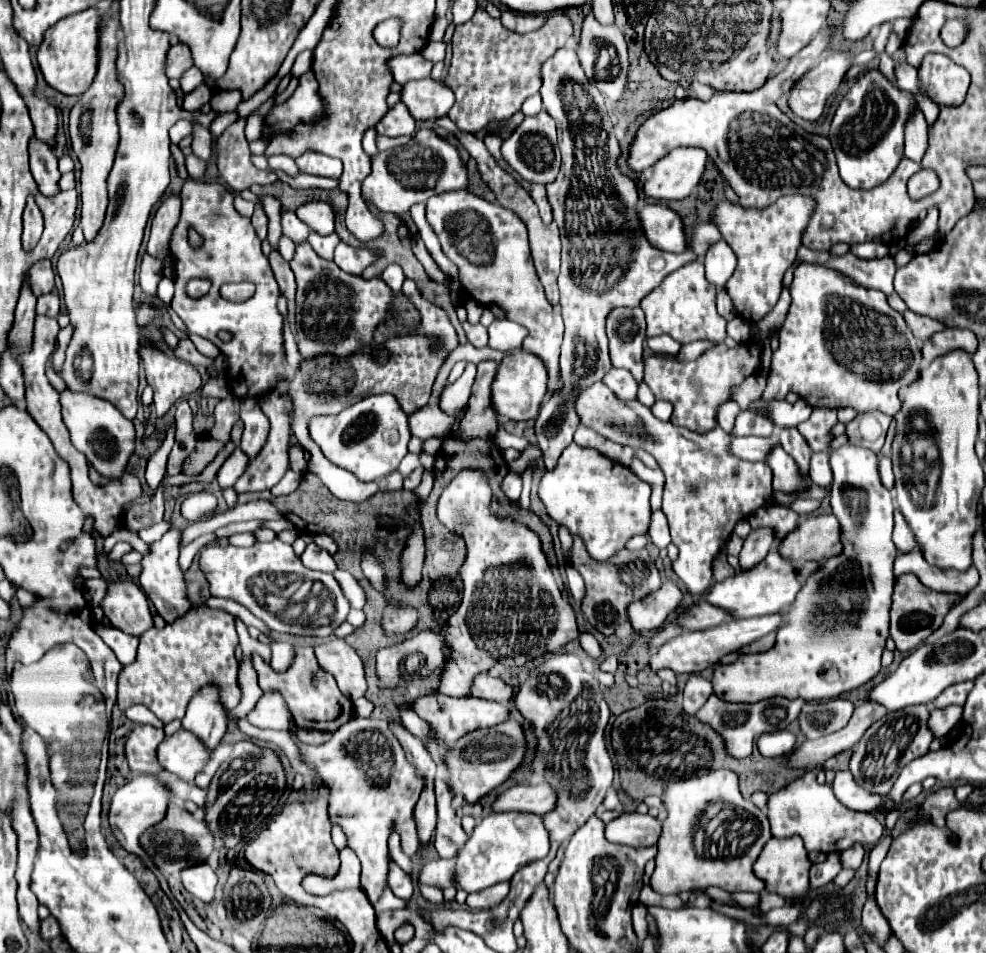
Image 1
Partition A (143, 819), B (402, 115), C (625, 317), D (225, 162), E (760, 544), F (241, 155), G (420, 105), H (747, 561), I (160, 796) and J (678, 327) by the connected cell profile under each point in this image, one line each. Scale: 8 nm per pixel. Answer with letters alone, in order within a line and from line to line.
A I
B
C
D F
E H
G
J

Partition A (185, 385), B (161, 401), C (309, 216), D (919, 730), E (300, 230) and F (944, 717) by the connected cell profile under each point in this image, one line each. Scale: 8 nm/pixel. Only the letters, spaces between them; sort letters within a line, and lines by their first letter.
A B
C
D
E
F

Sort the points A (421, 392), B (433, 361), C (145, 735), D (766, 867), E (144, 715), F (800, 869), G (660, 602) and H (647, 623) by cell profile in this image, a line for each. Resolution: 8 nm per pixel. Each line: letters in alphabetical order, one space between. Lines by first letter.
A B
C
D F
E
G H

